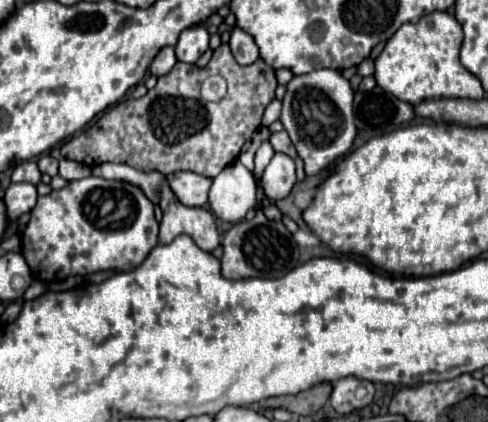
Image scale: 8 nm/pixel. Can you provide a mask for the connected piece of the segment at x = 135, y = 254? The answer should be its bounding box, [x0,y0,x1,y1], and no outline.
[22,177,158,283]

